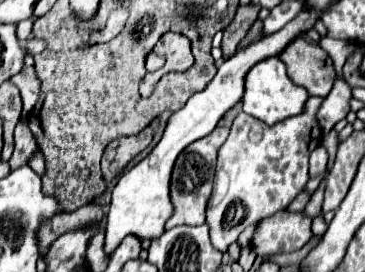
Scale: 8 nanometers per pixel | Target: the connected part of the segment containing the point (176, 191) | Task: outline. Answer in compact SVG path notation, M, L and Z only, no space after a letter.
M216 127L210 135L190 143L176 159L172 179L170 179L170 201L174 205L172 217L166 221L166 229L176 225L202 225L206 219L206 203L212 193L212 179L214 179L214 165L216 155L222 143L226 141L230 129L228 127Z

